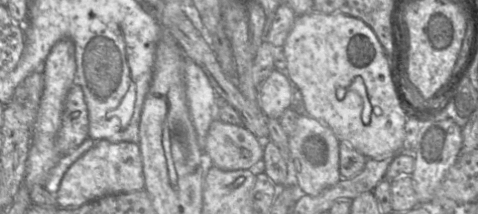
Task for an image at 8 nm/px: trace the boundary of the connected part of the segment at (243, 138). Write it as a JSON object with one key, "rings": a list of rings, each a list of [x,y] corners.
{"rings":[[[214,118],[210,124],[204,152],[212,165],[226,171],[257,167],[264,154],[263,141],[243,125],[224,123],[218,118]]]}

